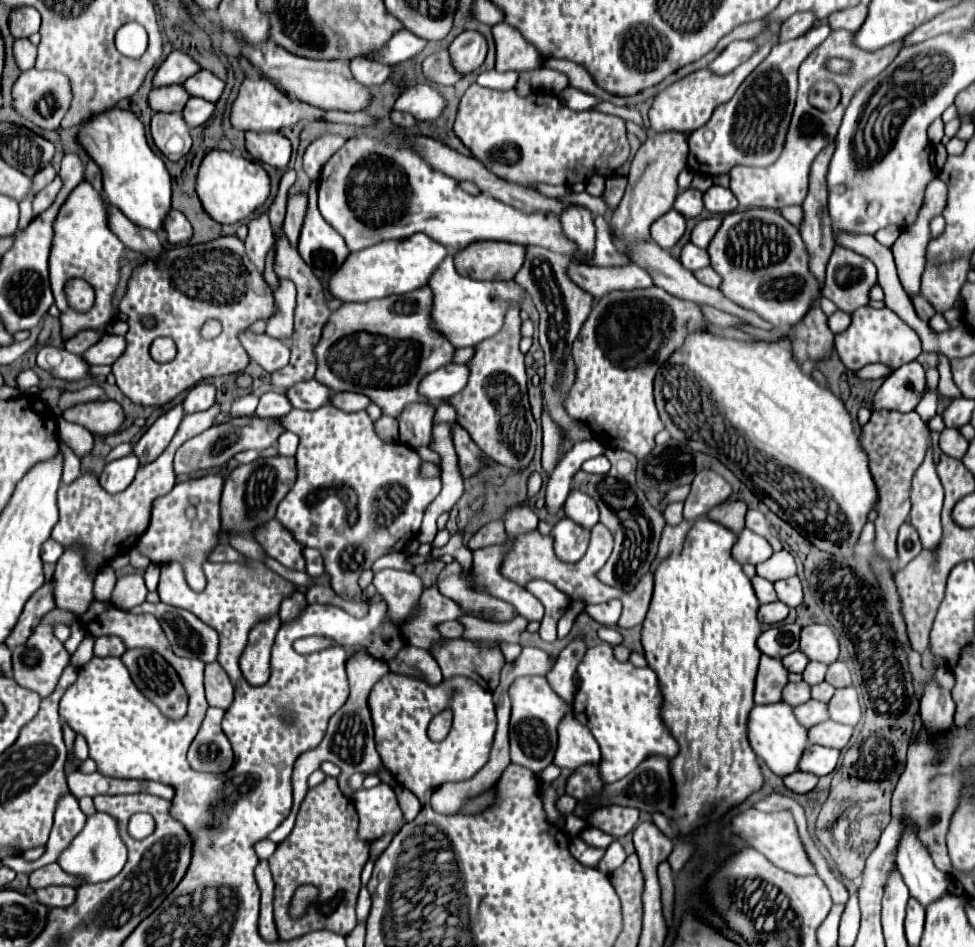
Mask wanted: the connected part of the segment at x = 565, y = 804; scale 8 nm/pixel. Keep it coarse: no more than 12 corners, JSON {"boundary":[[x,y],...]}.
{"boundary":[[568,794],[557,800],[557,809],[563,815],[572,813],[576,799]]}

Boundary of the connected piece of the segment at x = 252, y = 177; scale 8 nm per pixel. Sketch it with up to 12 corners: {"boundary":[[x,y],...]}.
{"boundary":[[211,150],[197,194],[219,224],[237,224],[265,204],[261,164]]}

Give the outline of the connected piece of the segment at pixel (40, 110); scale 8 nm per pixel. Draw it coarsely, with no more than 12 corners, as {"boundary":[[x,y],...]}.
{"boundary":[[55,70],[21,72],[17,112],[57,130],[71,106],[69,78]]}

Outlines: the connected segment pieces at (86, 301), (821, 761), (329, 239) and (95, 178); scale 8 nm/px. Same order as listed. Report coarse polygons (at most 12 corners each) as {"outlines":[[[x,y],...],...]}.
{"outlines":[[[81,278],[65,286],[69,306],[87,312],[95,304],[95,290]],[[811,744],[801,770],[817,776],[835,770],[839,750]],[[311,190],[297,250],[321,282],[349,256]],[[87,162],[85,178],[91,180],[99,192],[101,168],[95,162]]]}

